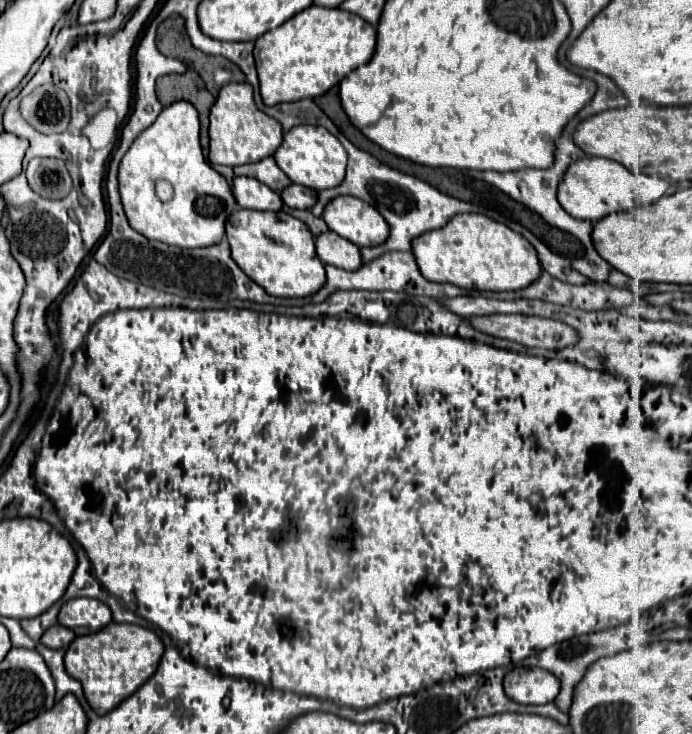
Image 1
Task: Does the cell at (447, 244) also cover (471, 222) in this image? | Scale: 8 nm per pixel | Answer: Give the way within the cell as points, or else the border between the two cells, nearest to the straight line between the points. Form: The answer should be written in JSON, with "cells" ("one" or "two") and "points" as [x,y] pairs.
{"cells":"one","points":[[460,249],[473,237]]}

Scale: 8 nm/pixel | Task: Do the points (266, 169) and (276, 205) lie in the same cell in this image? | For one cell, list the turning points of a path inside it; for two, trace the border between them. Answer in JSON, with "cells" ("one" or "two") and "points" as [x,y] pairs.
{"cells":"two","points":[[235,176],[246,176],[257,179],[259,182],[262,182],[264,183],[264,185],[270,187],[272,191],[275,191],[276,193],[280,194]]}

